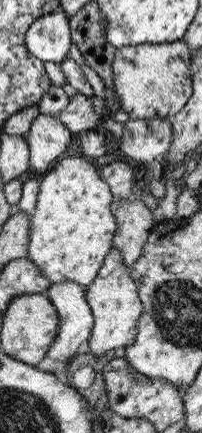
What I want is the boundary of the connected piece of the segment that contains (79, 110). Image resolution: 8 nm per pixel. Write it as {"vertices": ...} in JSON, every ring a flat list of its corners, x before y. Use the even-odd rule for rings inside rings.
{"vertices":[[75,92,68,104,55,117,70,131,80,132,99,128,101,120,93,112,91,99]]}

